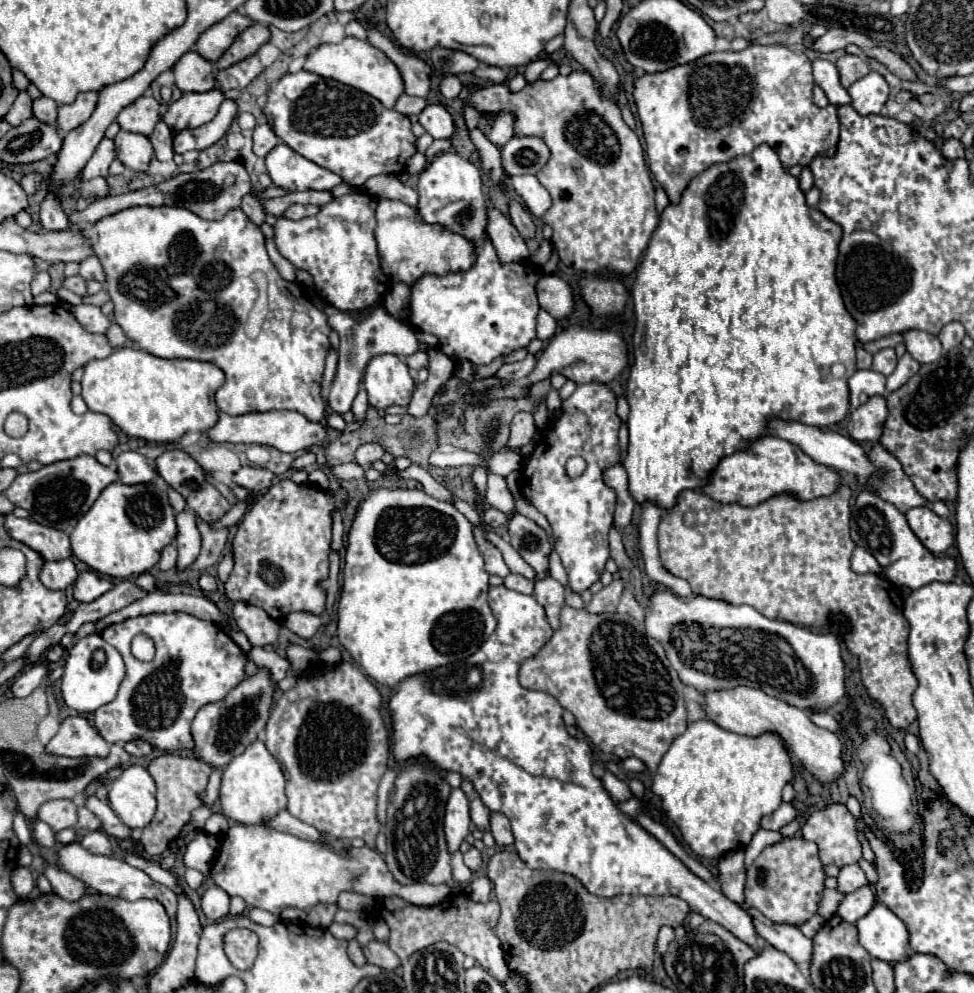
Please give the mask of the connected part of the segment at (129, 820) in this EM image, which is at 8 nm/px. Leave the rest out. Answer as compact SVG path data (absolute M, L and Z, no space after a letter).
M129 765L109 785L109 805L129 827L145 827L155 815L155 781L141 765Z

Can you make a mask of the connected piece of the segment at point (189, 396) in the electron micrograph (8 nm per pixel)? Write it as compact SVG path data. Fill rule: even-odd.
M123 347L105 359L91 359L81 379L89 411L107 415L125 435L149 443L173 443L187 431L205 431L217 423L215 391L225 381L219 367L191 359L161 359L147 351Z

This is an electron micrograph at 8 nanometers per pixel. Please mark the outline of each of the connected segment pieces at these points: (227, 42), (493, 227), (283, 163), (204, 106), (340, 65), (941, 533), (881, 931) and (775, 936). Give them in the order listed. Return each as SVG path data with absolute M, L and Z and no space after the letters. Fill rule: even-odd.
M233 13L229 17L225 17L221 23L215 23L213 27L209 27L197 41L197 53L215 63L233 43L233 39L245 31L245 27L249 27L253 21L245 15Z
M495 207L489 209L487 233L503 263L511 263L511 261L519 263L519 261L529 259L525 239L519 235L519 231L513 227L513 223L507 217L503 217Z
M279 143L275 149L267 153L265 165L273 185L289 191L307 191L307 189L329 191L335 185L343 183L339 175L301 157L285 143Z
M219 89L207 91L205 95L183 93L183 97L179 101L167 105L163 121L167 123L167 127L171 129L173 135L177 135L185 129L201 127L213 119L213 115L217 113L223 99L225 97Z
M345 37L341 43L333 45L321 45L317 47L305 61L305 71L317 73L321 77L337 79L339 83L345 83L349 87L355 87L375 99L379 99L387 109L395 107L395 101L405 91L403 79L395 63L379 49L375 49L369 41L361 41L357 37Z
M927 505L909 509L905 517L911 531L931 553L939 555L953 543L953 525L947 519L935 515Z
M877 903L877 907L873 907L865 919L859 919L857 929L859 943L875 959L897 965L911 955L909 931L905 923L883 903Z
M749 911L749 915L753 917L753 925L757 929L757 933L773 947L777 947L779 951L787 953L795 963L811 963L813 957L813 941L807 939L797 927L777 927L777 923L769 923L769 919L765 919L763 915L753 915L753 911Z

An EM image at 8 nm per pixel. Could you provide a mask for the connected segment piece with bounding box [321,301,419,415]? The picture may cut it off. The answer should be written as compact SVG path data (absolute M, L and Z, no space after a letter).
M321 301L321 311L327 315L327 323L333 331L339 333L341 345L339 345L339 365L337 365L337 375L335 381L331 385L331 393L329 393L329 407L343 415L351 409L353 399L357 397L361 379L365 375L367 363L375 357L375 355L385 355L385 353L393 353L399 357L409 357L419 349L415 331L411 325L405 325L397 319L393 319L383 305L371 307L369 311L339 311L337 307Z

